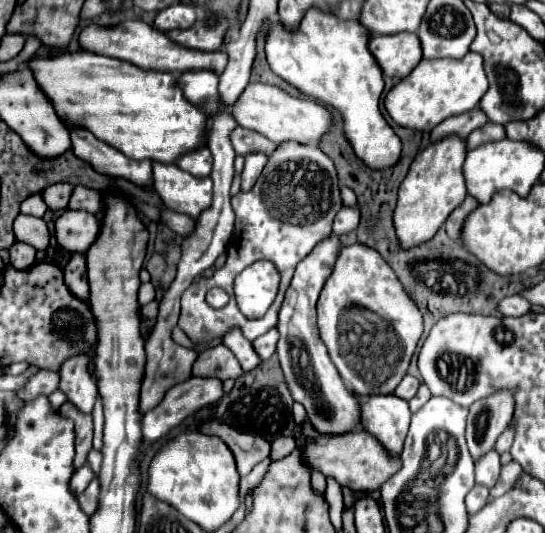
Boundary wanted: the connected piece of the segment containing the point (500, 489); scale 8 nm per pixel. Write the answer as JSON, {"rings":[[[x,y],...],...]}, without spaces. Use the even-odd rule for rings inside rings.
{"rings":[[[515,461],[503,465],[503,467],[501,467],[501,475],[499,475],[497,483],[491,487],[491,493],[489,493],[489,495],[491,495],[491,497],[501,497],[505,491],[509,491],[509,489],[513,487],[513,483],[515,483],[515,479],[519,477],[521,471],[523,471],[523,469],[521,469],[519,463],[515,463]]]}

